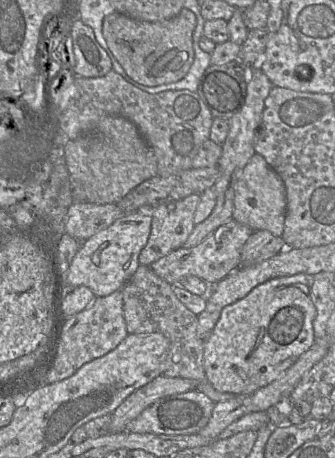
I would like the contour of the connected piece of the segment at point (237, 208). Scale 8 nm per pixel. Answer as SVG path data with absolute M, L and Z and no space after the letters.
M255 153L238 176L232 219L249 227L253 232L268 230L274 236L281 237L286 207L286 188L283 180L262 155Z

